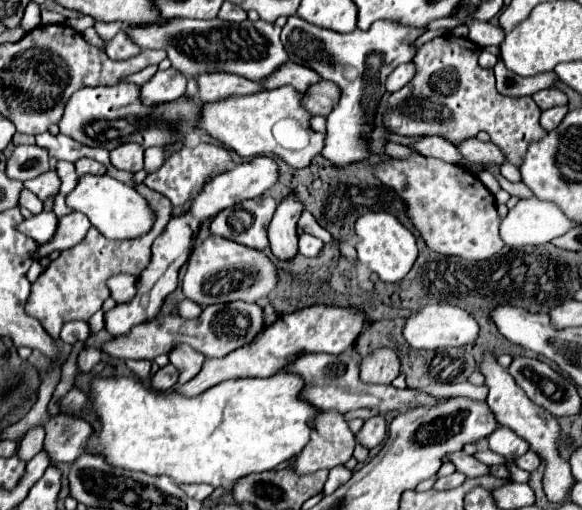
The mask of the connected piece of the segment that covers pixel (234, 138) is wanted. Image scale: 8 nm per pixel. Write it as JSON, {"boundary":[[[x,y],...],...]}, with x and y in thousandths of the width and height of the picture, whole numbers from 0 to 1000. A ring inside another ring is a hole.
{"boundary":[[[478,171],[471,178],[447,178],[436,186],[419,186],[419,190],[392,190],[375,202],[351,202],[347,233],[340,245],[347,253],[354,253],[364,269],[371,269],[385,288],[402,292],[416,308],[433,312],[443,304],[467,304],[467,308],[478,304],[502,327],[526,327],[533,320],[533,312],[553,296],[560,265],[557,261],[543,265],[540,257],[533,257],[536,261],[533,280],[522,292],[505,296],[505,292],[485,288],[467,261],[471,241],[481,233],[512,233],[529,253],[536,225],[519,206],[519,190],[526,190],[526,182],[505,178],[502,171]]]}

